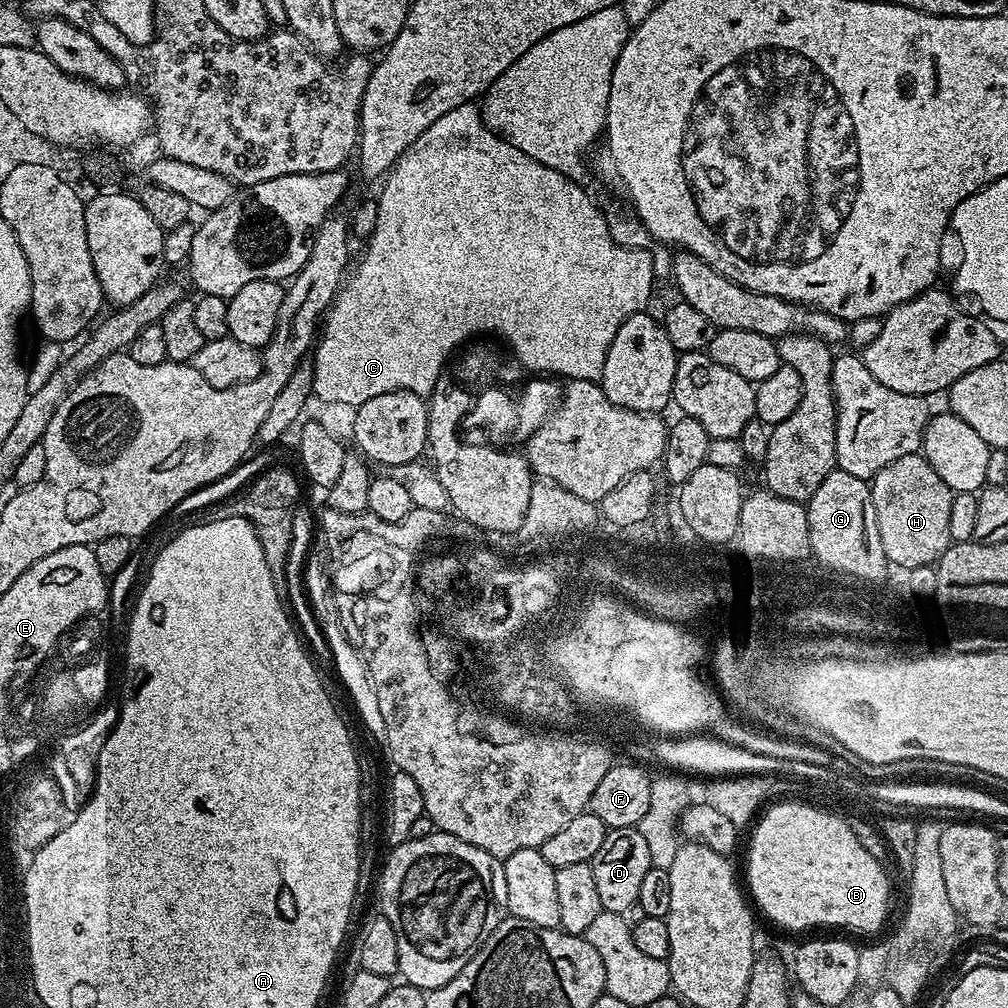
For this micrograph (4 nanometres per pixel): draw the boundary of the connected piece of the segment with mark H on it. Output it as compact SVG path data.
M911 452L898 458L898 462L890 462L890 466L872 477L870 483L874 514L878 518L878 535L882 537L882 550L889 565L896 567L897 564L903 570L921 568L923 564L935 565L948 545L953 543L950 538L950 502L954 493L946 486L946 482L942 482L942 478L938 478L934 466L930 466L923 454Z

